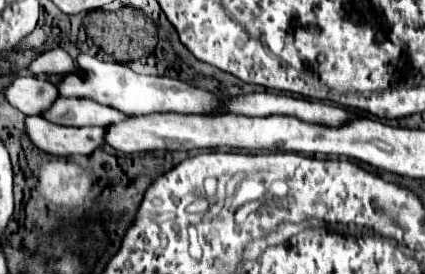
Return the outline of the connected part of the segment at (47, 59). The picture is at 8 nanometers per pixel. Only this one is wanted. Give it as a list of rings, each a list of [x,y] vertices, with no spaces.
[[[57,47],[38,56],[34,62],[30,62],[28,70],[32,74],[58,74],[58,76],[64,76],[64,74],[70,74],[74,70],[74,60],[70,58],[68,52],[61,47]]]

